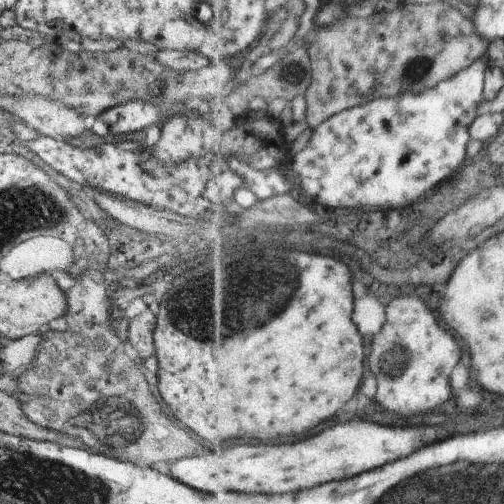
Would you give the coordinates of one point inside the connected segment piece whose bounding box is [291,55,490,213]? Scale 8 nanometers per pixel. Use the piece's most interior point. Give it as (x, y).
(386, 153)

